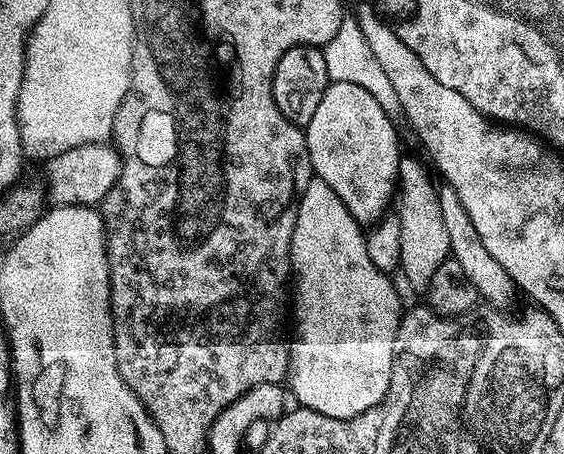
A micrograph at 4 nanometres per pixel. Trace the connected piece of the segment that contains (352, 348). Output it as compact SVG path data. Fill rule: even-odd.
M311 180L301 194L289 261L295 282L297 278L297 291L291 294L291 314L297 317L297 327L291 330L287 386L297 397L296 405L339 420L354 418L375 408L385 398L391 382L393 349L403 305L389 279L392 277L371 264L362 227L325 182Z

